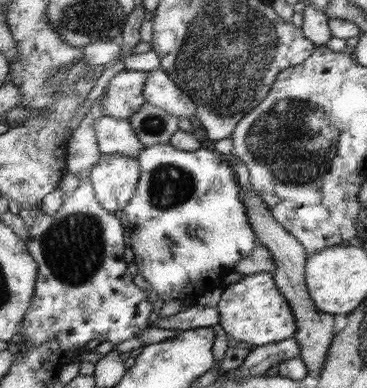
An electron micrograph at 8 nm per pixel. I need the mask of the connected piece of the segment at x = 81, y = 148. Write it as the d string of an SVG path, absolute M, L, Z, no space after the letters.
M94 103L75 128L67 142L67 171L78 175L82 170L90 171L103 156L99 149L95 120L104 114L100 103Z

